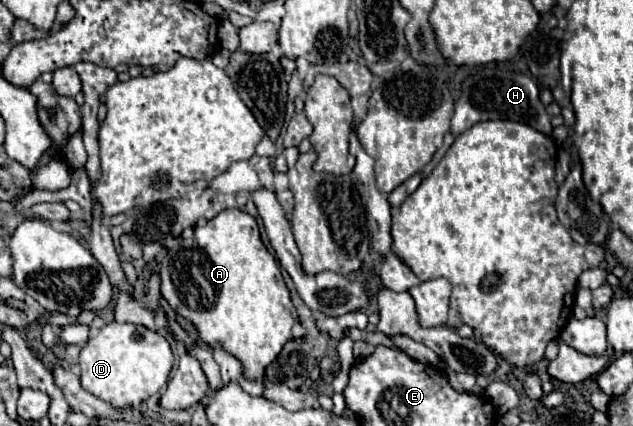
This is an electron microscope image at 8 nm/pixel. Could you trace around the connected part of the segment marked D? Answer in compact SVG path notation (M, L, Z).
M111 321L105 327L101 327L97 335L93 335L89 339L87 347L81 351L79 365L81 365L81 385L83 385L83 389L87 389L95 397L115 405L117 409L125 409L127 405L139 407L141 401L147 401L151 395L155 395L167 383L171 367L173 367L173 351L171 351L169 341L165 339L165 335L159 333L159 331L151 331L147 327L133 325L133 323Z

